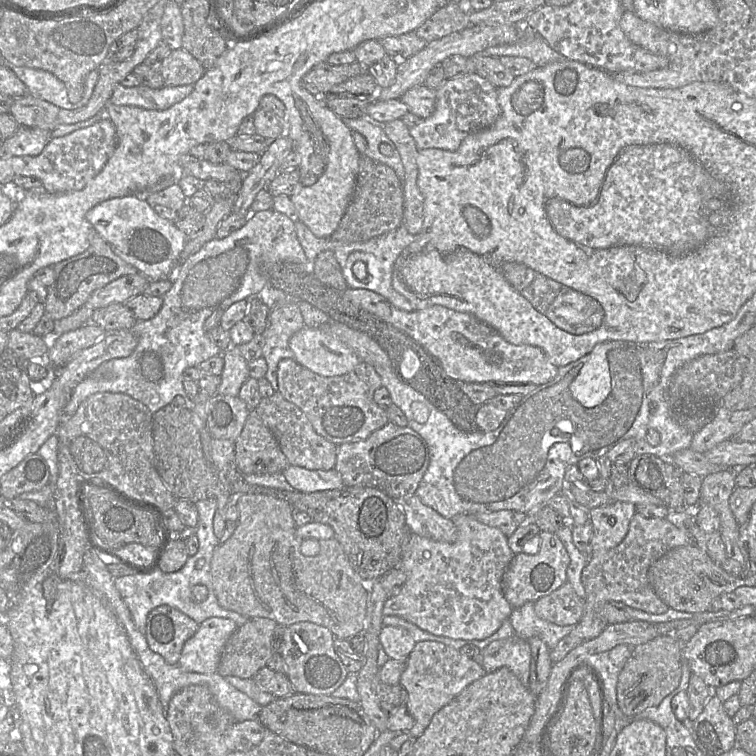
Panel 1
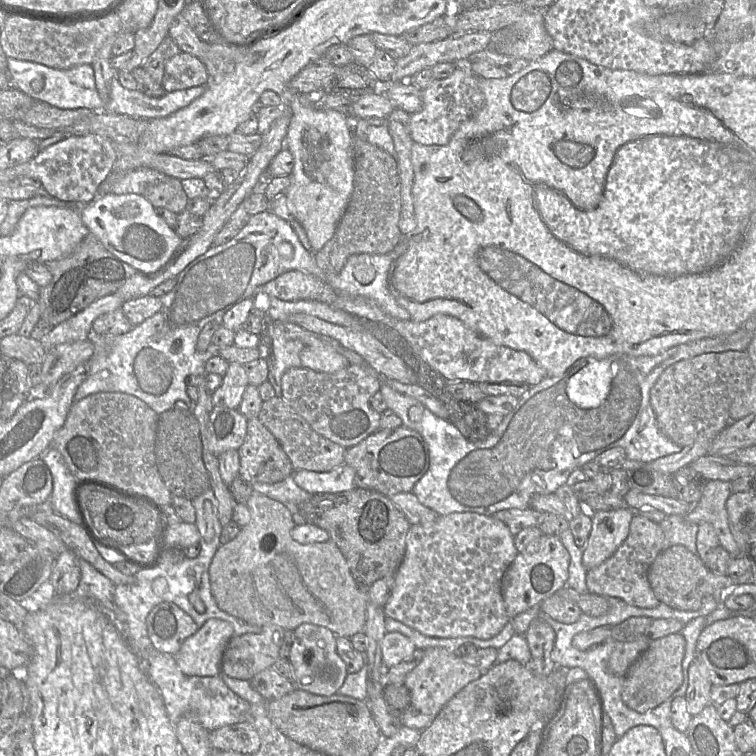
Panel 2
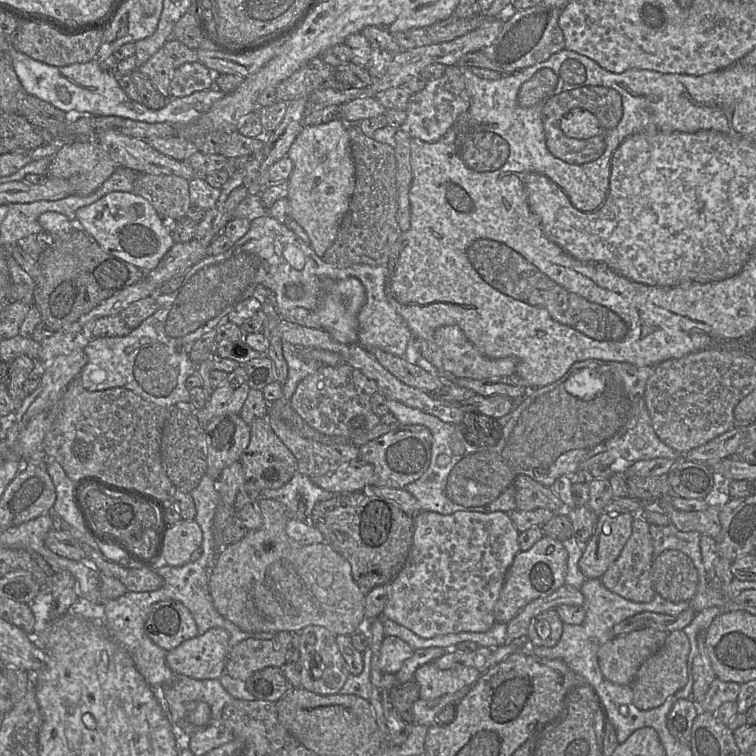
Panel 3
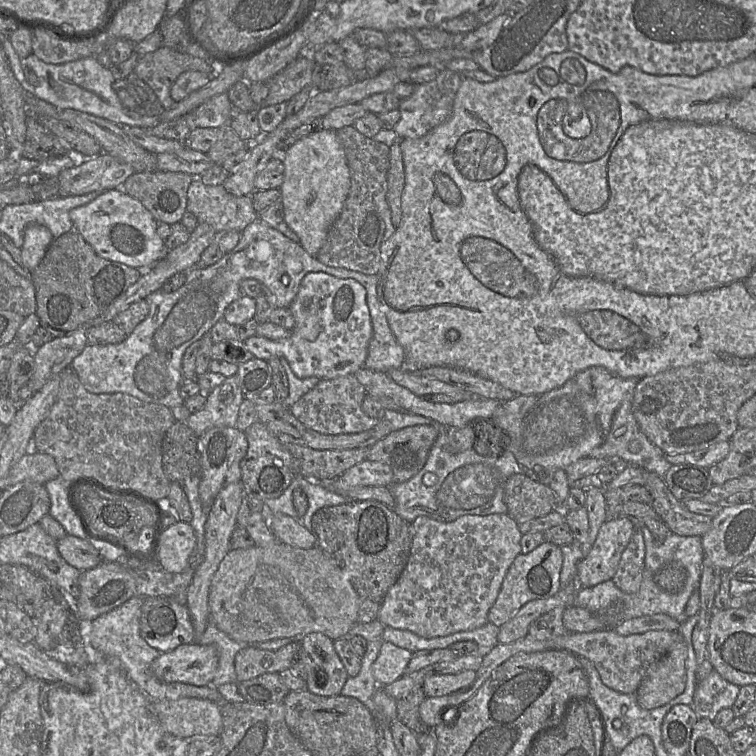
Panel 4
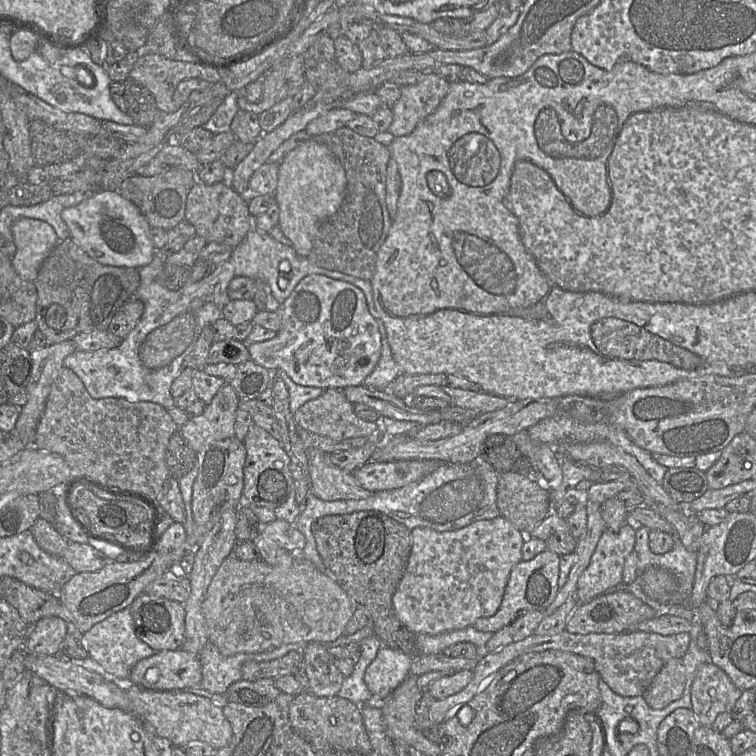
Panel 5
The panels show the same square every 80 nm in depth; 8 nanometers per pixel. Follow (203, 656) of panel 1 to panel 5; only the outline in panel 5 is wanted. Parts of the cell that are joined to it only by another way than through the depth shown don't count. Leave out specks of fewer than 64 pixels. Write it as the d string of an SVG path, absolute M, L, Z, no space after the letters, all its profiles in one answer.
M182 648L156 652L137 662L128 680L134 686L153 691L181 691L188 687L200 687L200 658Z

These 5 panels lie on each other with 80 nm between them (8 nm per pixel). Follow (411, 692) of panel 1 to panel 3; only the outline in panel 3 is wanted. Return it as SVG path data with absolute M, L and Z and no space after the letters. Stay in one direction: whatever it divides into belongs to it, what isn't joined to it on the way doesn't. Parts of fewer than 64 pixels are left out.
M433 662L420 666L412 681L419 685L419 698L433 700L452 694L466 686L472 686L481 673L473 667L439 669Z

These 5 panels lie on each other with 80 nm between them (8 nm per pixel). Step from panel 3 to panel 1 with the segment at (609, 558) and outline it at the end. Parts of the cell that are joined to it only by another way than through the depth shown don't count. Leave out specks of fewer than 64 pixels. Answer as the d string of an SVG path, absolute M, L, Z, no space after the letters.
M620 501L590 509L589 518L592 523L590 555L611 549L621 543L635 513L634 504Z

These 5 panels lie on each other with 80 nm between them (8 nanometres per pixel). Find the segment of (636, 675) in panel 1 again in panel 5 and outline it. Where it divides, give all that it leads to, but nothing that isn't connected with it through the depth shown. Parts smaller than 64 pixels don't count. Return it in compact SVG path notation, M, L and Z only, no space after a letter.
M681 658L669 660L655 676L643 697L653 709L663 709L678 700L685 688L685 667Z

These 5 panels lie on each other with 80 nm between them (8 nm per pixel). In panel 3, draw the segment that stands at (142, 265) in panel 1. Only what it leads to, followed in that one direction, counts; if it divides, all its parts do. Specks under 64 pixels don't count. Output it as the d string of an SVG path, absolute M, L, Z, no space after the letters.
M110 192L94 203L79 208L74 224L91 235L107 254L144 272L154 269L175 244L172 234L162 225L161 216L147 200L133 192Z

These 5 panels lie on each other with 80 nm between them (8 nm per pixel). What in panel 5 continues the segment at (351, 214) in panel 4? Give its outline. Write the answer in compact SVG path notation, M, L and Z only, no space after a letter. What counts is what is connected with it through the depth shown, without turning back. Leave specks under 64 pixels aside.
M346 126L313 139L325 144L342 164L346 189L340 208L321 223L312 250L305 257L316 266L370 281L376 268L377 252L391 226L386 207L389 147L371 137L357 134Z

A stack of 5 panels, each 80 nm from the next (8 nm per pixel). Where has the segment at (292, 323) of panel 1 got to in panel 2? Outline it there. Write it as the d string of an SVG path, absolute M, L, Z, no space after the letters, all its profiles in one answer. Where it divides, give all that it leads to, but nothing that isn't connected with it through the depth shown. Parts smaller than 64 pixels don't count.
M271 321L268 325L270 348L268 356L268 382L275 394L282 397L281 379L290 368L301 368L300 352L305 347L300 340L286 339L283 324Z

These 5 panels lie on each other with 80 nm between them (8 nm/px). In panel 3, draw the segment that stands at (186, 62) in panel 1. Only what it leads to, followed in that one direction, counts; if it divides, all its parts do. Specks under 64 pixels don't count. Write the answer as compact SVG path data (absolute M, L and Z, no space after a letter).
M199 61L185 63L175 70L170 81L169 94L172 98L180 98L213 86L214 73L205 65Z

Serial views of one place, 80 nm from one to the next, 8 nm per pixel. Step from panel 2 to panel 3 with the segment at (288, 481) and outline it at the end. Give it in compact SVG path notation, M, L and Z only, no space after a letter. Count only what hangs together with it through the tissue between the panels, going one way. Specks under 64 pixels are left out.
M296 473L293 478L284 486L276 490L262 490L259 498L268 498L285 505L291 517L298 512L298 502L305 500L305 523L310 524L311 514L314 506L324 500L331 499L336 494L326 491L315 485L311 478L300 473Z

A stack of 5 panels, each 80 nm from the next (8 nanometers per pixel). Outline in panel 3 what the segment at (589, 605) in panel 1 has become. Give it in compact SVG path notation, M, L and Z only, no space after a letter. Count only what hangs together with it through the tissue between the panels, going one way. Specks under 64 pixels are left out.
M634 516L632 533L619 557L608 567L600 578L603 585L611 592L633 602L650 602L656 592L651 580L651 566L654 559L654 546L650 533L650 524Z

